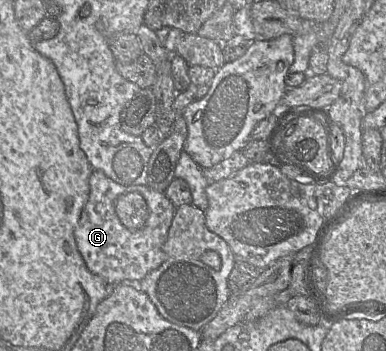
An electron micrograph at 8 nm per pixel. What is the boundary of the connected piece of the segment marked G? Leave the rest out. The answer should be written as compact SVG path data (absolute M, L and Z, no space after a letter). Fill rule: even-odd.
M93 169L89 186L88 201L74 230L76 246L86 267L106 284L141 281L165 259L163 245L175 214L175 206L163 192L158 192L148 185L121 185L101 170ZM128 192L140 193L146 200L149 210L145 225L137 231L130 231L124 227L115 212L117 198Z

